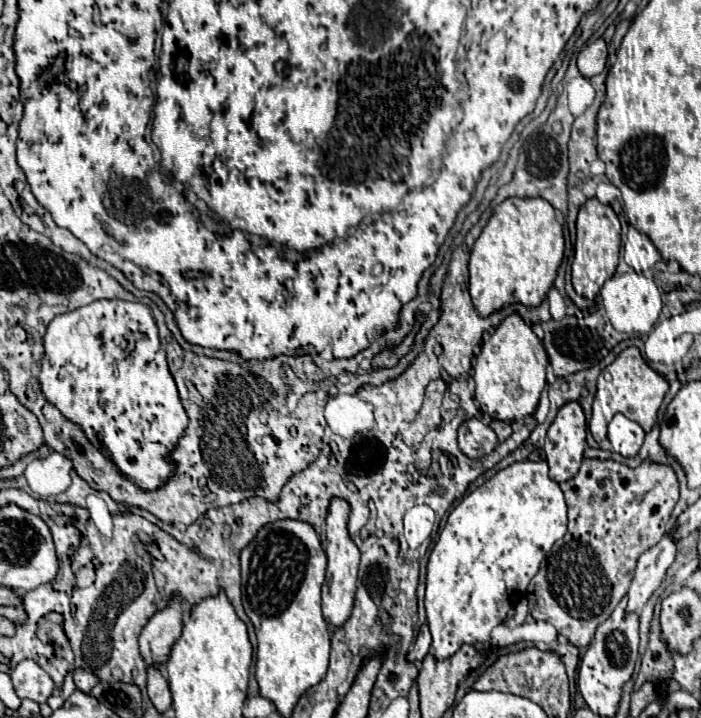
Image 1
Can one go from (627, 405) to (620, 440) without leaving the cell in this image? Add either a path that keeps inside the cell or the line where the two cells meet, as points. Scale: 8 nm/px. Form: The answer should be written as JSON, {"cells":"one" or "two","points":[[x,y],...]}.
{"cells":"two","points":[[606,443],[607,422],[610,422],[612,417],[617,414],[625,415],[634,420],[645,432]]}

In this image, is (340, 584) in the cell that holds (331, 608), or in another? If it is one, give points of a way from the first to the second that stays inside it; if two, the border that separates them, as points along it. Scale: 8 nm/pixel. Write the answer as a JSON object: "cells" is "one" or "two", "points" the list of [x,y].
{"cells":"one","points":[[338,596]]}

